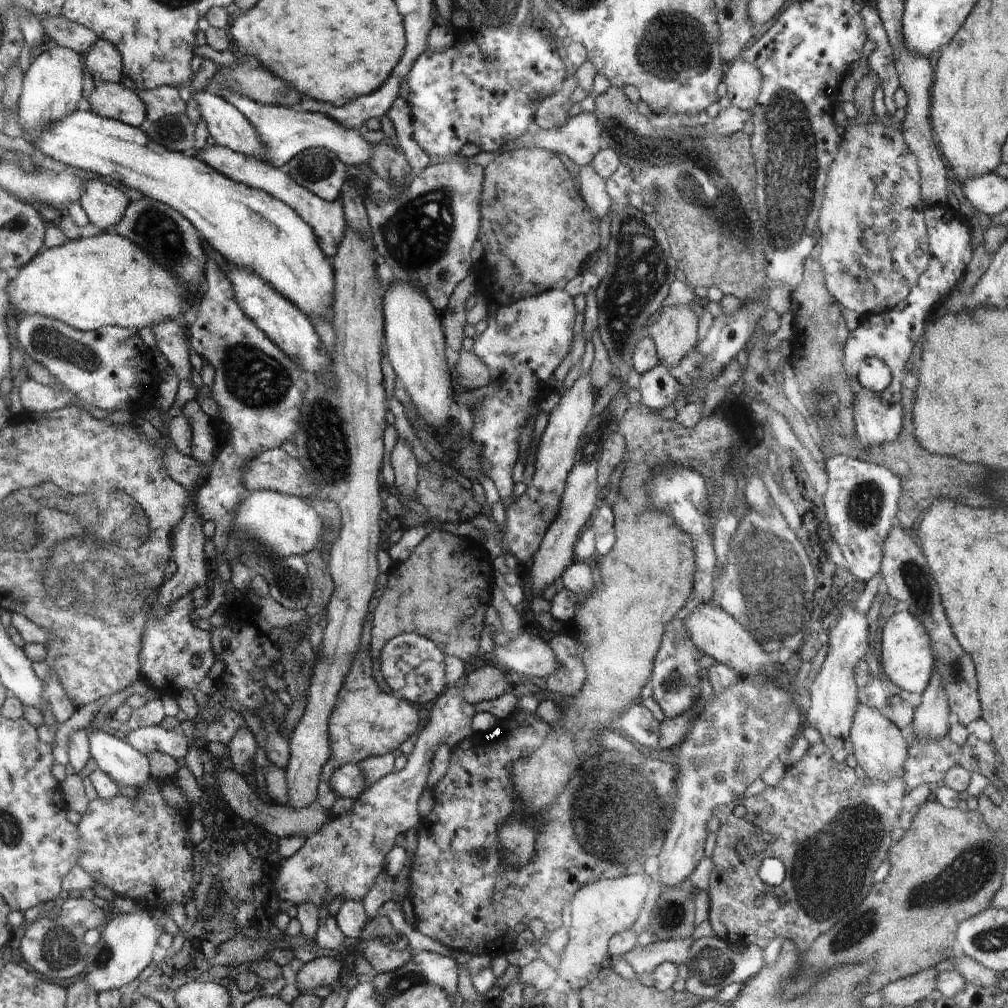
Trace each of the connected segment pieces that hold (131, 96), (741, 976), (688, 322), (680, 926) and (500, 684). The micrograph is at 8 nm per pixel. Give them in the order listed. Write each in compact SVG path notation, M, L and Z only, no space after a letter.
M98 82L88 103L94 113L140 127L149 119L149 109L138 90L130 90L122 83Z
M718 937L696 939L690 946L685 966L688 975L685 979L685 991L704 999L715 999L718 993L730 984L746 984L764 967L764 953L758 946L750 946L738 953L724 940Z
M688 305L672 306L661 309L658 321L647 328L646 333L658 348L659 365L676 367L685 357L694 352L696 346L696 316Z
M688 879L678 888L664 891L656 900L656 909L651 924L644 931L651 930L660 941L689 938L695 930L694 884Z
M484 664L466 676L464 687L460 688L460 691L462 700L476 704L496 699L509 691L509 687L504 671L500 667Z

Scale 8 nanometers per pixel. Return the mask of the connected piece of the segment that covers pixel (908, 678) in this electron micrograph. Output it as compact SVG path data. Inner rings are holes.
M903 609L886 620L882 632L882 666L886 676L898 688L921 695L934 675L935 654L928 630L914 615Z

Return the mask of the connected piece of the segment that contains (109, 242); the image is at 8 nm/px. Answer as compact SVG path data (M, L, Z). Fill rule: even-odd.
M112 230L46 250L20 269L16 278L12 278L8 293L12 308L21 316L38 314L64 322L80 331L98 331L108 326L156 328L168 322L169 318L182 317L188 291L184 291L179 279L152 260L137 242Z

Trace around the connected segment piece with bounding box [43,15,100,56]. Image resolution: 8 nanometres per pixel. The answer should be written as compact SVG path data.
M65 15L43 20L47 34L59 44L80 55L88 56L99 42L100 36L90 28L73 22Z

